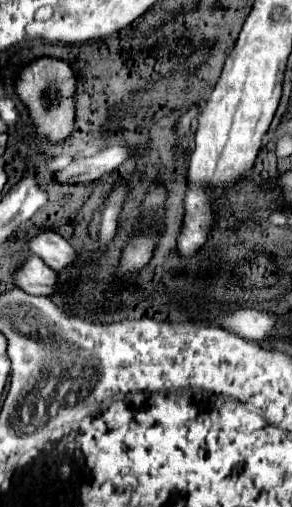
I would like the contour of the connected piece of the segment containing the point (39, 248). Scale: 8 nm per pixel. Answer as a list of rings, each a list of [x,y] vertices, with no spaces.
[[[39,232],[27,240],[29,254],[39,256],[49,268],[61,270],[67,264],[75,262],[75,250],[57,234],[57,232]]]

